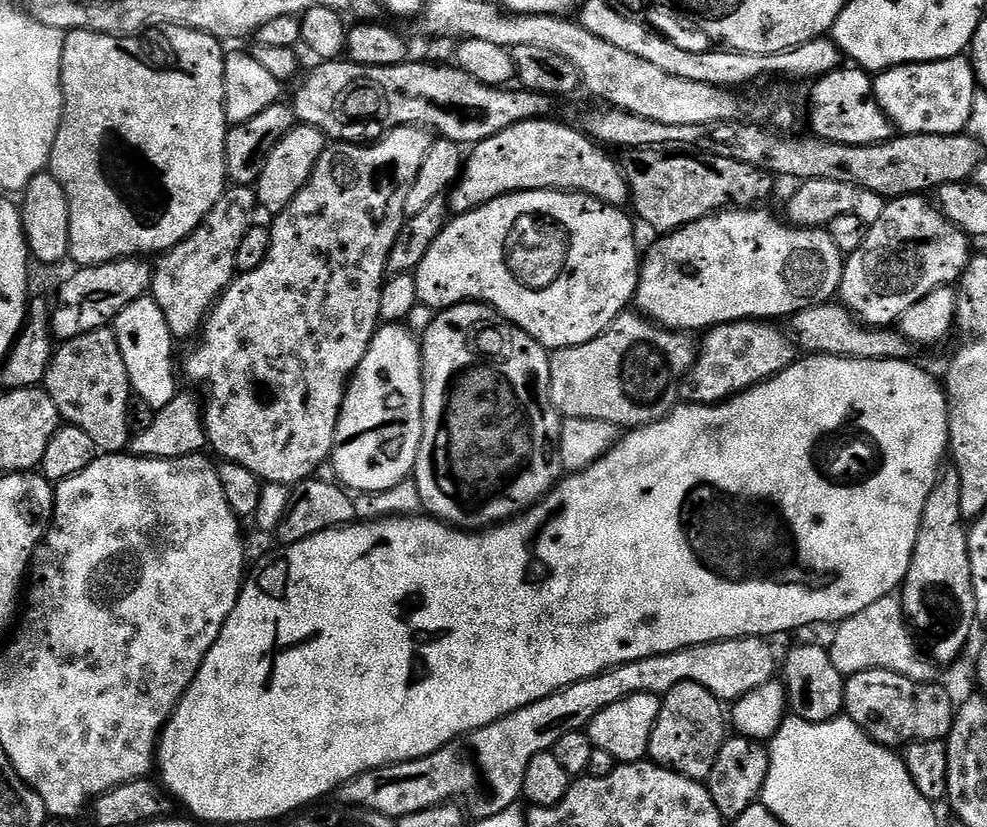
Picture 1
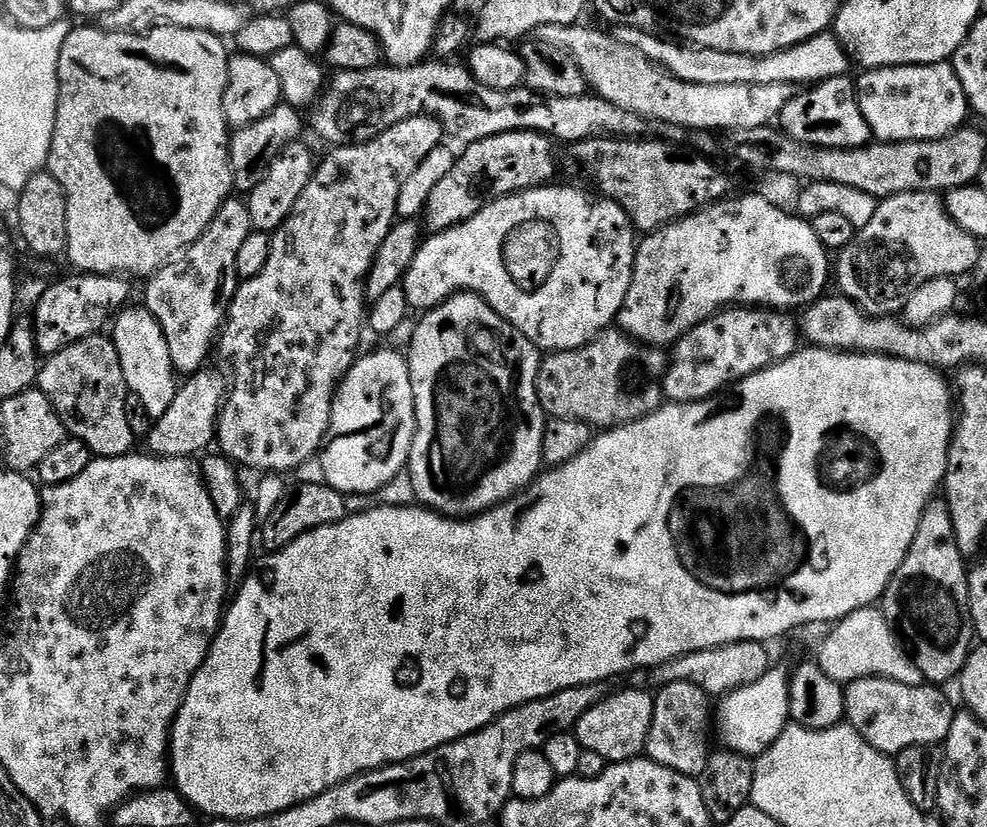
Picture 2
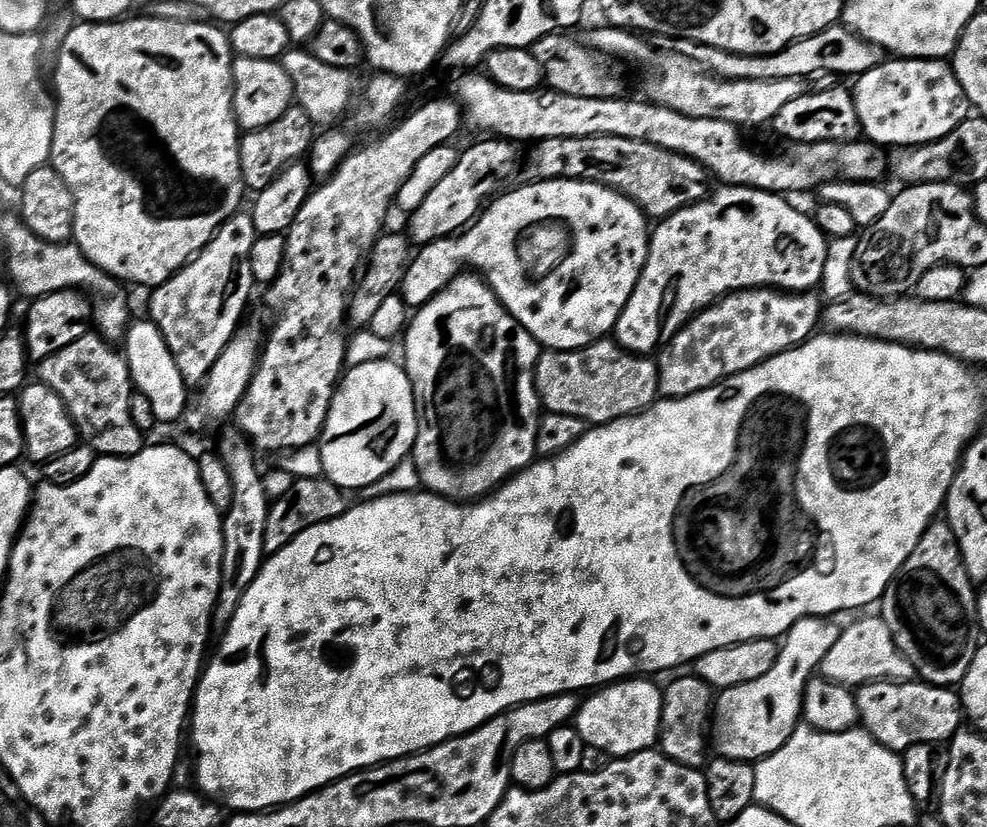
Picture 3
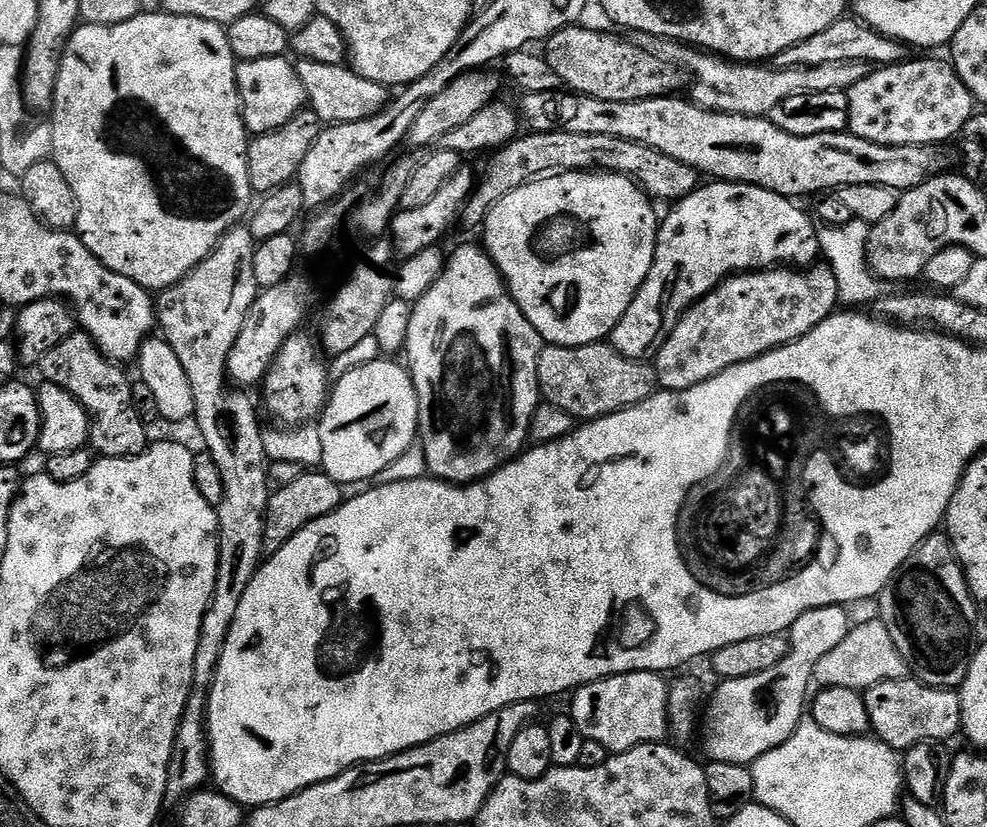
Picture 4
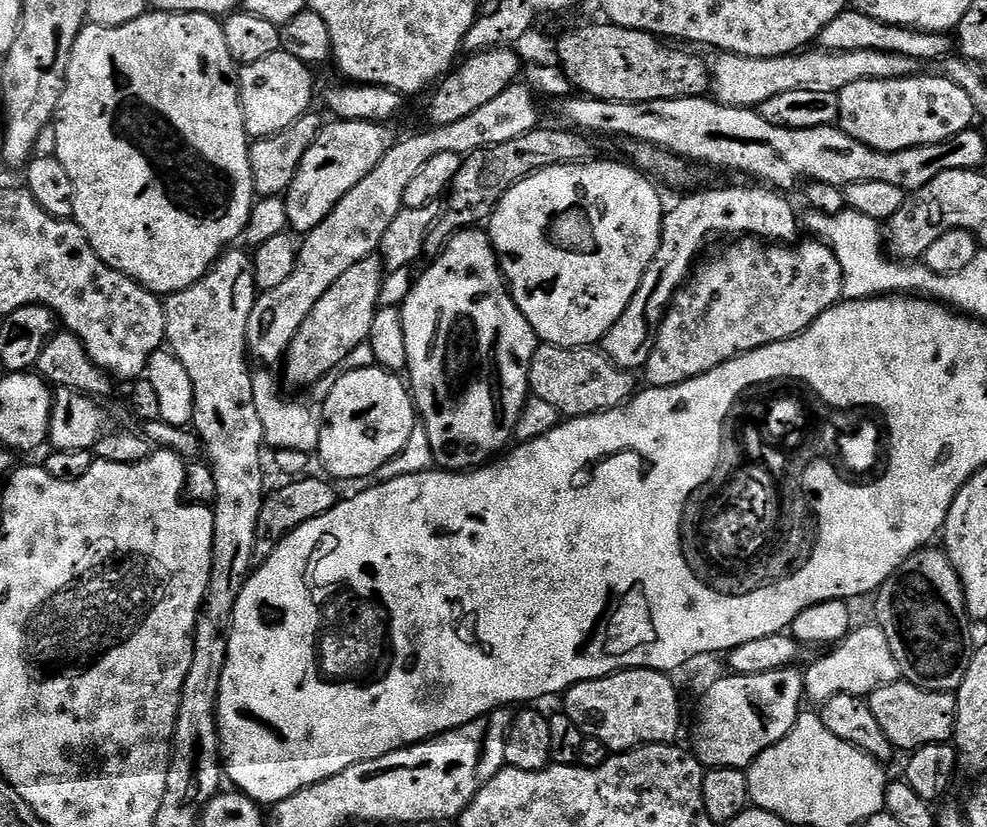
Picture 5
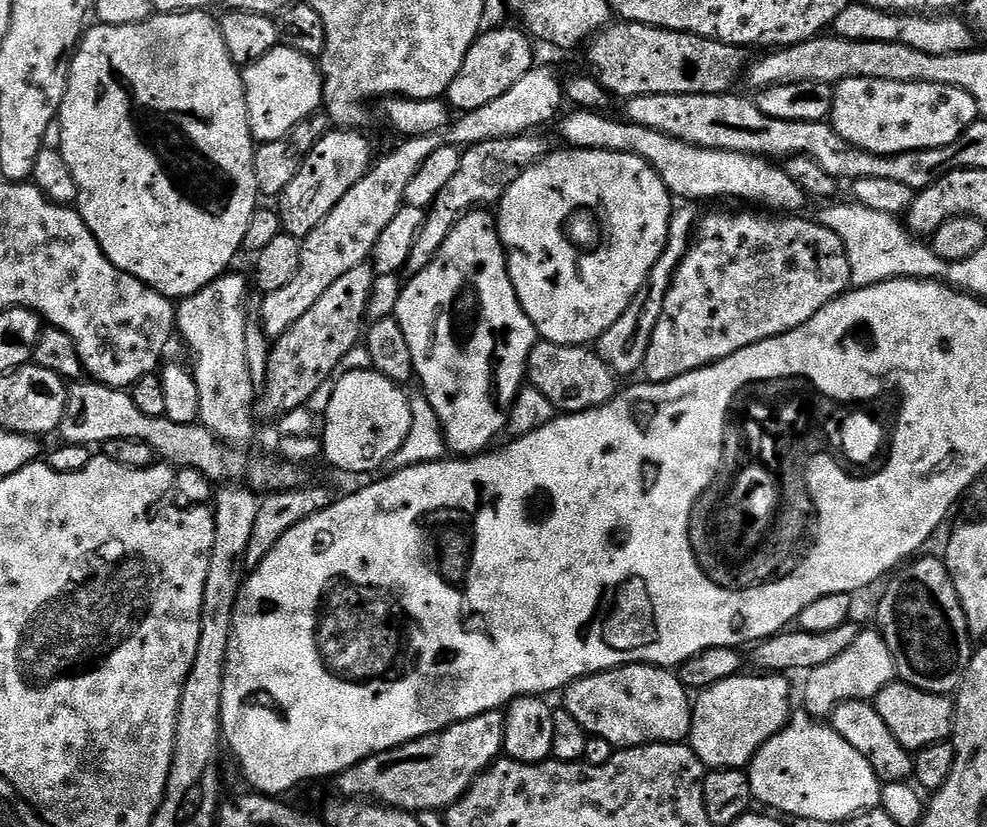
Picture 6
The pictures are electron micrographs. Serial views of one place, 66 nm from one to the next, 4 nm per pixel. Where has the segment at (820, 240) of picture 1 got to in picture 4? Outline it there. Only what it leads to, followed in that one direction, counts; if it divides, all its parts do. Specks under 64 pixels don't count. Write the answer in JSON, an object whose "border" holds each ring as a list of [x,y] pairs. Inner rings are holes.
{"border":[[[708,182],[708,185],[698,186],[691,194],[685,196],[683,200],[677,200],[671,205],[672,213],[668,217],[661,219],[658,224],[656,233],[656,253],[654,260],[650,266],[650,270],[646,274],[646,278],[642,282],[642,286],[634,294],[634,298],[630,302],[630,306],[626,310],[626,314],[622,314],[622,318],[618,322],[618,326],[614,326],[610,337],[612,347],[618,349],[623,356],[631,360],[644,360],[648,355],[661,343],[662,337],[666,332],[666,324],[664,328],[664,315],[669,316],[669,321],[675,322],[680,319],[680,315],[696,301],[712,292],[729,274],[739,274],[742,272],[751,272],[753,270],[763,270],[766,268],[774,268],[777,266],[793,266],[796,268],[804,268],[813,265],[820,256],[820,243],[816,237],[817,225],[814,223],[813,217],[808,216],[799,208],[799,203],[793,202],[787,196],[779,196],[765,188],[759,188],[753,184],[729,184],[727,182]]]}

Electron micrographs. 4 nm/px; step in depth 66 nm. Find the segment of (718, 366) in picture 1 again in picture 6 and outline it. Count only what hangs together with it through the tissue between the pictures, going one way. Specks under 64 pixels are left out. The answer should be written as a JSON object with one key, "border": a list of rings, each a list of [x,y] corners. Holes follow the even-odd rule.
{"border":[[[748,210],[752,212],[712,212],[708,217],[701,219],[699,221],[698,227],[694,232],[694,239],[691,244],[688,246],[688,252],[682,258],[682,262],[678,267],[676,267],[675,274],[672,275],[672,284],[668,288],[668,293],[666,294],[666,298],[664,299],[664,305],[662,306],[662,314],[658,318],[658,326],[654,326],[654,338],[650,338],[650,350],[646,350],[646,358],[644,359],[644,367],[642,369],[642,376],[647,383],[650,384],[661,384],[662,382],[670,382],[674,378],[678,378],[682,374],[690,374],[694,370],[698,370],[699,368],[704,368],[708,364],[713,364],[714,362],[718,362],[722,358],[726,358],[730,354],[734,354],[738,350],[742,350],[746,346],[754,346],[758,342],[762,342],[763,340],[769,340],[770,338],[774,338],[775,336],[781,336],[782,334],[786,334],[790,330],[794,330],[798,326],[802,326],[806,322],[810,322],[810,318],[814,318],[814,314],[818,314],[818,310],[822,310],[822,306],[826,306],[831,302],[834,298],[838,298],[843,292],[849,291],[852,275],[850,274],[850,262],[846,258],[846,250],[842,246],[842,238],[838,238],[838,234],[834,234],[834,230],[826,230],[826,226],[822,226],[819,222],[819,219],[812,218],[812,220],[803,220],[803,215],[800,214],[792,214],[787,218],[781,218],[776,214],[764,214],[768,216],[759,216],[759,211],[756,210]]]}

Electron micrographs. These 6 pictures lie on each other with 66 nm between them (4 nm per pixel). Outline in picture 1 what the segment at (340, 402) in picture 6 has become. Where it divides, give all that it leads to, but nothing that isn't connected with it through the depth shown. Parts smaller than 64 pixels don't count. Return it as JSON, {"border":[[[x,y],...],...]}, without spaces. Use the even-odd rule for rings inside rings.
{"border":[[[398,323],[377,328],[372,344],[366,350],[366,358],[362,358],[356,367],[352,379],[348,381],[348,391],[344,393],[330,464],[335,479],[353,493],[388,492],[398,487],[407,476],[409,479],[416,467],[424,429],[424,367],[420,361],[417,337],[412,337],[404,327],[403,323]]]}

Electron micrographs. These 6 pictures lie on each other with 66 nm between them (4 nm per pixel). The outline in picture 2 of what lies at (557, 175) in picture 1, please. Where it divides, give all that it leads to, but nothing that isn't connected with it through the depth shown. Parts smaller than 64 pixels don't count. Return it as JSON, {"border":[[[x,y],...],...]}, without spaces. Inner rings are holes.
{"border":[[[507,132],[467,145],[457,155],[454,170],[438,182],[438,187],[431,192],[422,213],[422,224],[429,233],[445,232],[466,223],[475,212],[481,212],[493,199],[501,196],[513,196],[516,192],[527,192],[530,188],[543,188],[551,185],[556,176],[556,148],[551,136],[543,132]]]}

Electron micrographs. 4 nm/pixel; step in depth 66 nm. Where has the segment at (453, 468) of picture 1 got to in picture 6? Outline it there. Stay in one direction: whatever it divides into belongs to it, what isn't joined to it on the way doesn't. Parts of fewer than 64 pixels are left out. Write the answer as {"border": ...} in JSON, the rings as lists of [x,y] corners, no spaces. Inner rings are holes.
{"border":[[[473,210],[467,212],[462,219],[450,230],[446,242],[442,242],[442,250],[426,266],[426,270],[415,273],[411,277],[412,281],[405,283],[400,290],[398,306],[396,307],[394,318],[398,326],[402,326],[402,334],[406,334],[406,343],[410,345],[410,358],[414,358],[415,379],[420,380],[422,394],[430,402],[434,414],[438,414],[438,422],[444,431],[444,443],[447,451],[456,458],[467,458],[469,456],[481,455],[485,450],[491,449],[497,443],[496,435],[503,433],[508,427],[508,411],[512,409],[512,403],[516,400],[516,395],[520,389],[525,387],[528,374],[528,359],[530,350],[538,342],[536,327],[530,322],[530,318],[522,310],[522,306],[516,297],[516,291],[512,285],[512,279],[508,273],[508,258],[506,249],[500,241],[500,229],[496,226],[496,216],[488,213],[488,210]]]}

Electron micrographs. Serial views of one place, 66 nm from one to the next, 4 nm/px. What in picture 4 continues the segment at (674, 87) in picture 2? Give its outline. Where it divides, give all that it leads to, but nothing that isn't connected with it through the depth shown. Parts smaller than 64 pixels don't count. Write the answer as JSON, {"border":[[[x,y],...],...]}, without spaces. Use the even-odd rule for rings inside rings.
{"border":[[[644,36],[642,46],[668,62],[685,59],[685,66],[696,75],[696,85],[692,88],[692,96],[690,95],[691,103],[709,108],[712,112],[739,116],[767,117],[768,112],[778,106],[778,102],[786,102],[786,98],[799,98],[802,94],[847,92],[874,71],[873,65],[862,62],[826,62],[824,66],[813,68],[777,68],[760,62],[737,62],[720,59],[700,50],[689,51],[677,41],[665,40],[659,36]]]}

